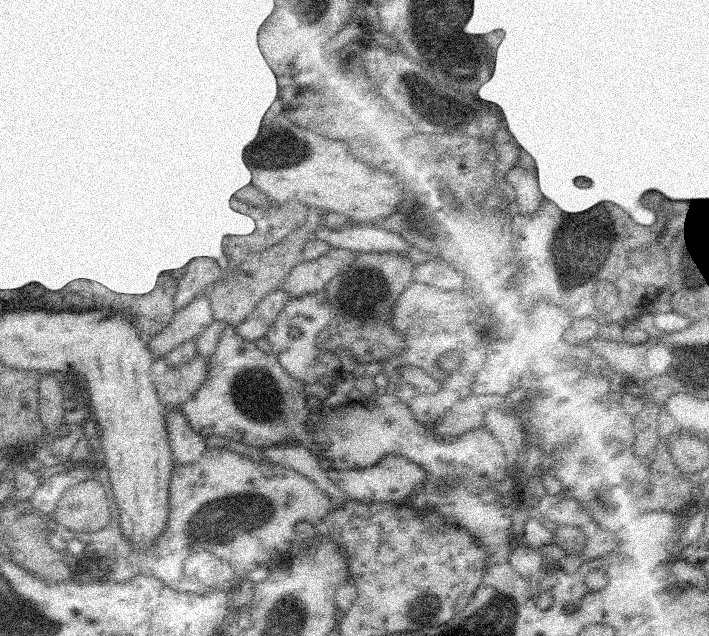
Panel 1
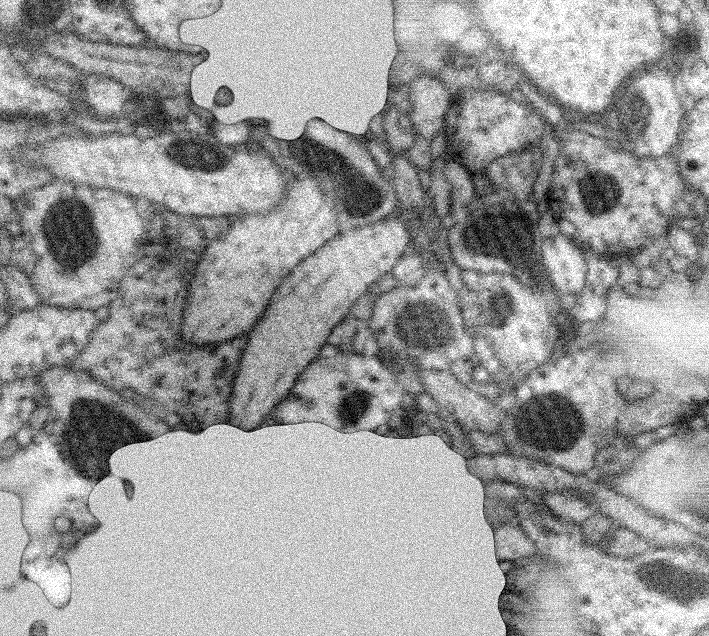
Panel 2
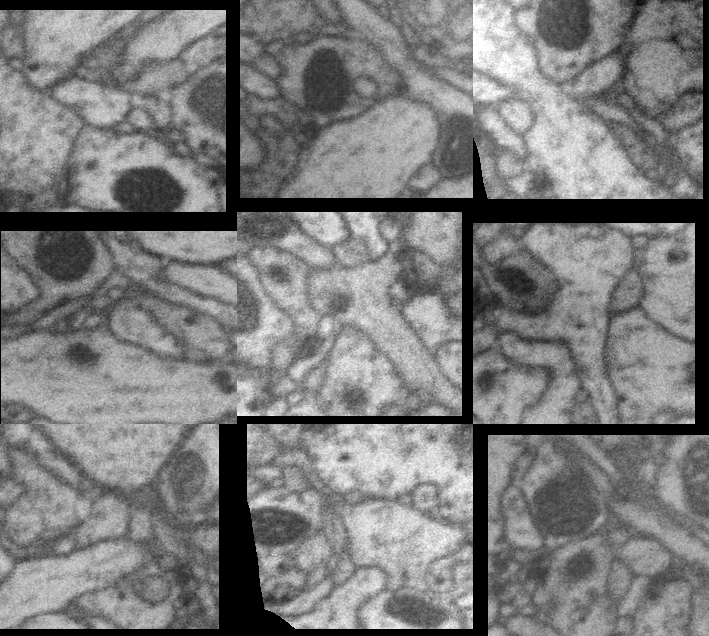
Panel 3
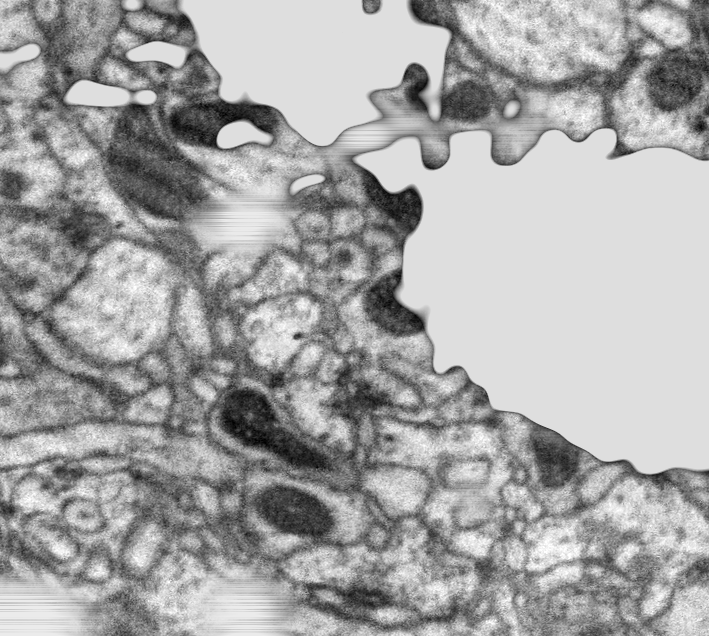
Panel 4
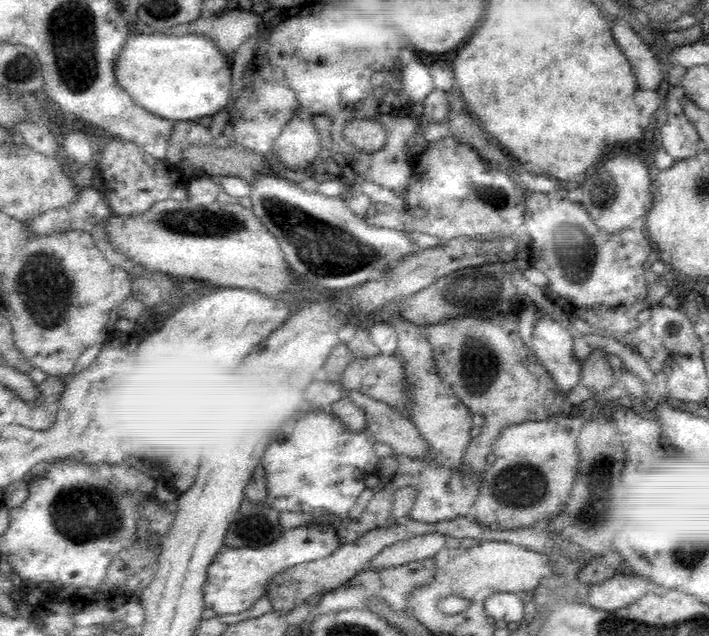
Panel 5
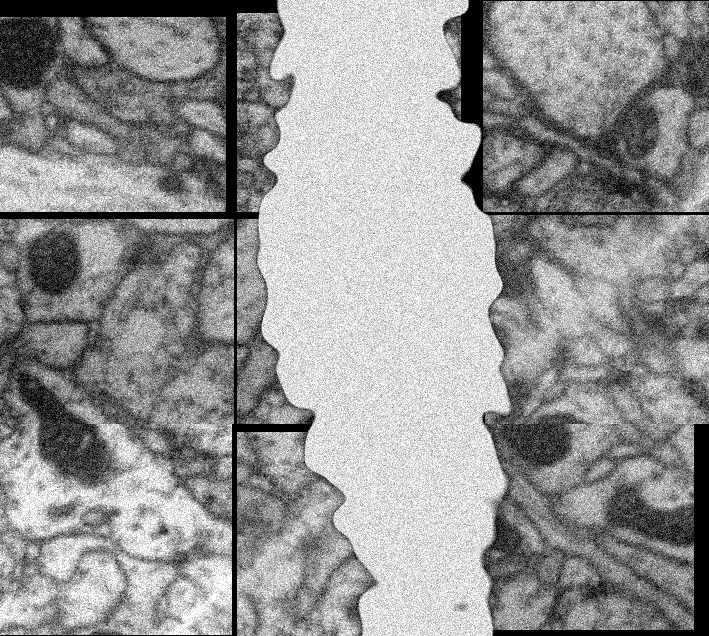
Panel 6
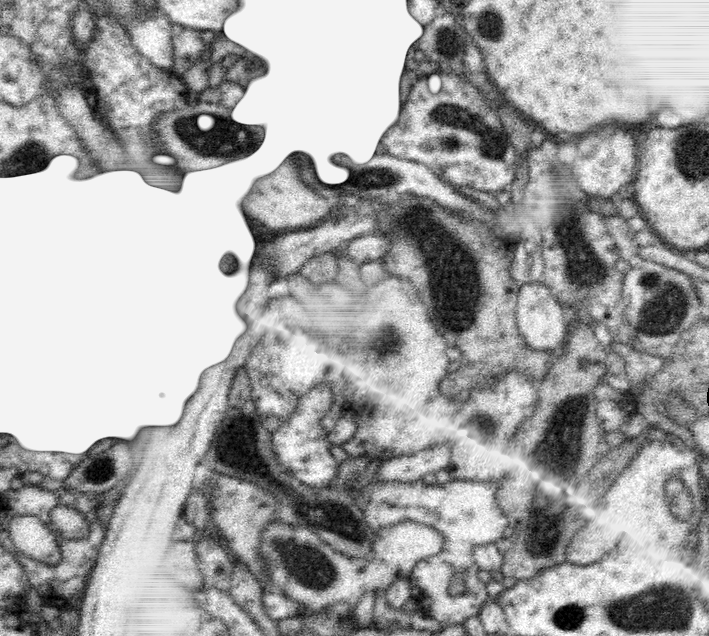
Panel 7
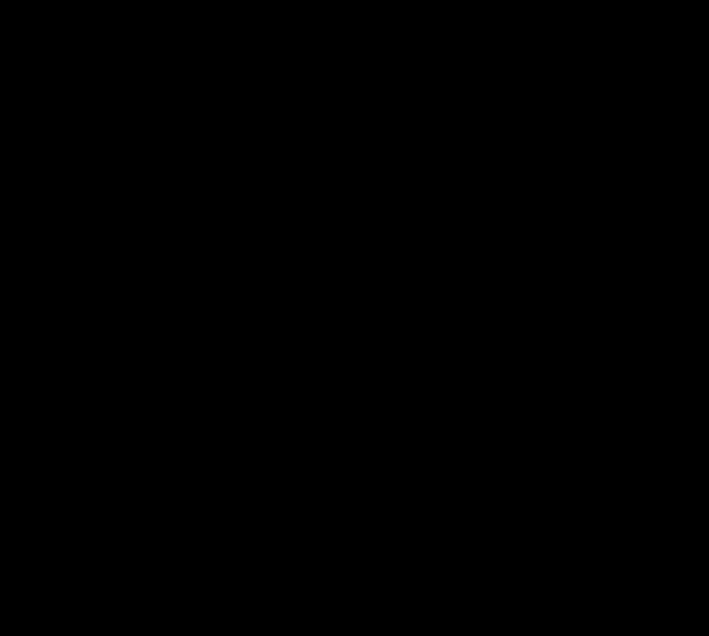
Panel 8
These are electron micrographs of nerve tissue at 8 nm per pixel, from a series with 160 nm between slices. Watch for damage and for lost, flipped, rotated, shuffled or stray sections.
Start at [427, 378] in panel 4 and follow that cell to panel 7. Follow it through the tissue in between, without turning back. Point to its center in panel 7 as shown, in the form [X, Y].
[405, 469]

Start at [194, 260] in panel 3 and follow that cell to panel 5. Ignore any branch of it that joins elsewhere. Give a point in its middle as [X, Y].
[177, 78]

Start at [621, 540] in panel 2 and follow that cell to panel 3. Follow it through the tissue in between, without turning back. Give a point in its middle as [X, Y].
[643, 554]

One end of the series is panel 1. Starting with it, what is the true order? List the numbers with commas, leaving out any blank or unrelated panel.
1, 4, 7, 5, 2, 6, 3

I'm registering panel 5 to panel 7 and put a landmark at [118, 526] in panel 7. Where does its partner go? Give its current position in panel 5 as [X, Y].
[149, 616]

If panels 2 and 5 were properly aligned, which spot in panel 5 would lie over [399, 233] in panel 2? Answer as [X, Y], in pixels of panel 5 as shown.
[373, 297]

